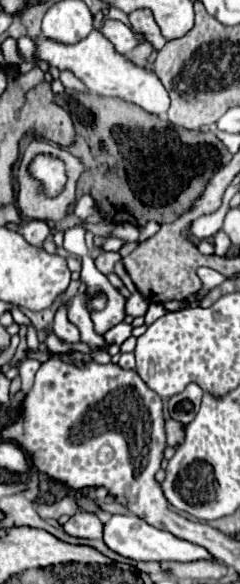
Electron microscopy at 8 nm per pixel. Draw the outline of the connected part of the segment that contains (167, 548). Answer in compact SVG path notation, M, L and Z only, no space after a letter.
M111 515L111 519L105 523L103 541L111 551L115 551L123 557L129 557L133 561L199 561L199 559L211 559L211 555L203 547L193 545L189 541L183 541L183 539L171 535L169 531L155 529L135 515Z

